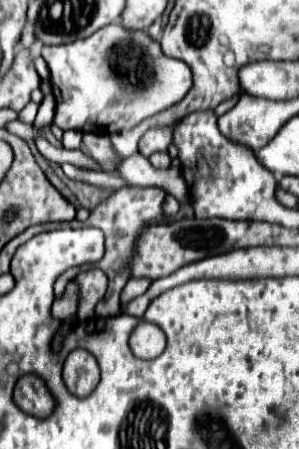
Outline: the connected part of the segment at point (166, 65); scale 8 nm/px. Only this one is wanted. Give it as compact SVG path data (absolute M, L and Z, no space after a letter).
M108 24L88 38L60 46L44 46L42 58L50 68L52 94L56 98L54 124L62 130L116 134L138 126L142 120L178 104L192 88L192 70L182 60L168 58L146 30L126 30L122 24Z

